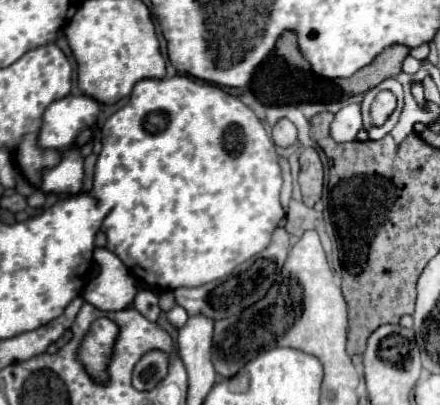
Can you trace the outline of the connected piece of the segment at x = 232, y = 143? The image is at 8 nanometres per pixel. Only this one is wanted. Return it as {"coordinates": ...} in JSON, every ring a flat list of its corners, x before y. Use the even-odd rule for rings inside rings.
{"coordinates":[[176,74,174,78,162,78,162,80,144,78,134,86,128,104,122,106,118,112,114,112,102,126,102,152,98,156,96,170,94,170,92,196,96,196,102,204,112,206,112,210,106,214,102,224,102,230,106,232,106,238,108,238,106,248,114,252,116,256,120,256,120,260,124,260,124,264,136,274,136,278,144,280,150,286,174,290,180,286,208,284,216,278,228,276,238,264,262,252,270,244,270,236,274,228,284,218,284,208,280,204,280,188,282,188,282,174,278,166,276,144,268,136,264,124,246,104,242,104,236,96,228,94,216,84,200,82,186,74]]}

